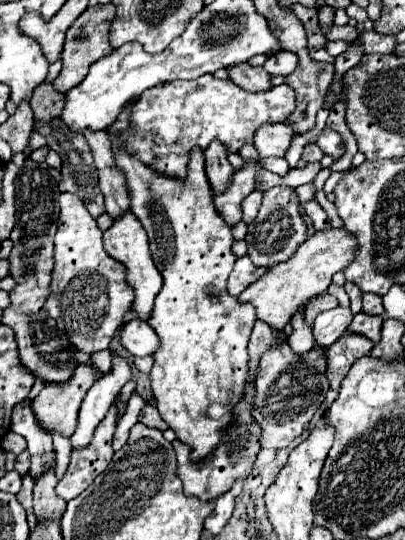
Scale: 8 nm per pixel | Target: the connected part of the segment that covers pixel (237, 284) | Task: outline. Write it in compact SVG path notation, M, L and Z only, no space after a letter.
M241 256L241 258L237 258L237 262L235 262L233 272L229 274L227 290L229 290L233 296L239 296L253 280L261 278L265 272L267 272L267 268L253 266L253 262L249 260L249 256Z

